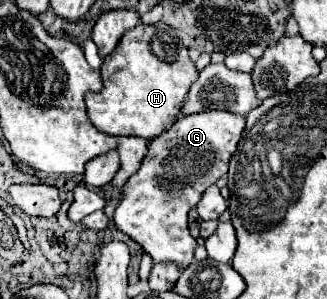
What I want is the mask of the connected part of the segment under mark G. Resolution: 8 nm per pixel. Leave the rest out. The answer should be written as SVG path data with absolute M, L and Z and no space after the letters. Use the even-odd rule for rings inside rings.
M207 110L181 116L169 132L149 142L141 168L131 174L121 188L123 198L115 208L115 226L135 240L153 262L175 262L185 268L193 260L195 238L187 228L187 214L199 204L203 192L213 186L229 170L229 160L237 150L245 128L245 116Z

